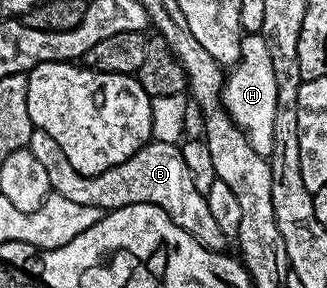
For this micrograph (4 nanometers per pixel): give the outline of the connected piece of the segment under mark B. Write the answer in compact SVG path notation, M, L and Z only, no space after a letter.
M35 129L31 133L29 150L41 165L45 165L45 173L49 173L52 192L61 197L69 197L69 201L77 201L77 205L93 205L103 212L116 211L125 205L157 205L185 233L189 233L201 245L211 250L222 252L228 236L217 229L217 221L213 221L213 213L209 213L206 195L197 191L193 177L186 168L180 148L173 143L156 143L148 141L133 157L121 161L121 165L113 165L113 169L105 169L105 173L82 175L69 165L65 153L61 153L61 145L49 137L49 133Z

